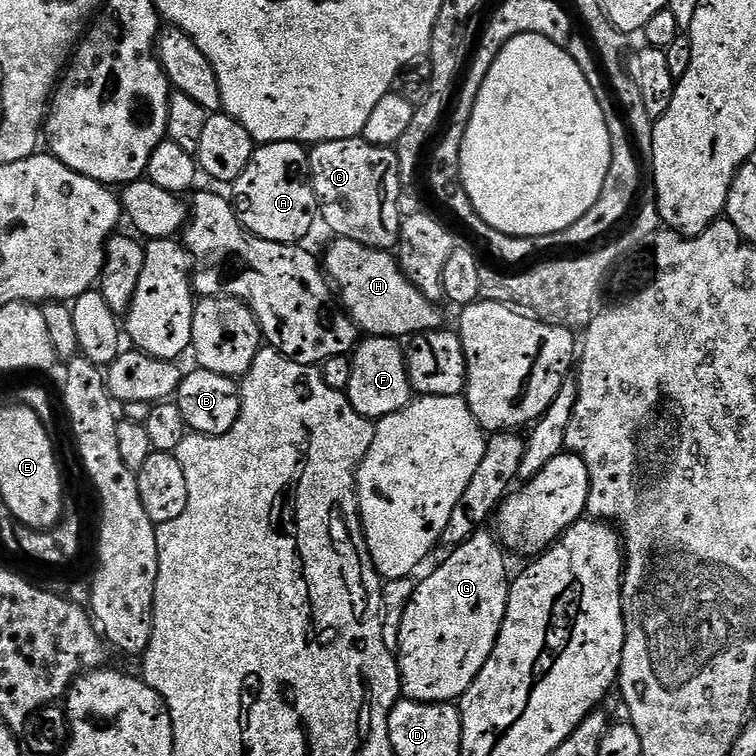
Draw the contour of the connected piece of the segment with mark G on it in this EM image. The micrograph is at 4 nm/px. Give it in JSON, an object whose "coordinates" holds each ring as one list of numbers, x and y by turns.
{"coordinates":[[476,531,468,540,453,547,449,556,424,581,421,579,417,583,414,598,410,598,406,614,402,614,402,630,398,634,398,650,394,655,400,665,401,693,409,700,427,704,459,701,466,690,470,690,474,678,478,678,482,666,486,666,486,658,490,658,494,650,508,605,510,575,504,561,505,549,499,539,488,532]]}

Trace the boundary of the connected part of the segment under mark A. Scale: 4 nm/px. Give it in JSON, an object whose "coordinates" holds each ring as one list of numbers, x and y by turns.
{"coordinates":[[294,142,259,145,252,153,246,170,230,185,230,203,236,209,236,216,240,219,240,224,258,238,279,244,304,242,304,239,311,234,312,227,318,224,316,191,312,189,308,171,308,152,305,145]]}

